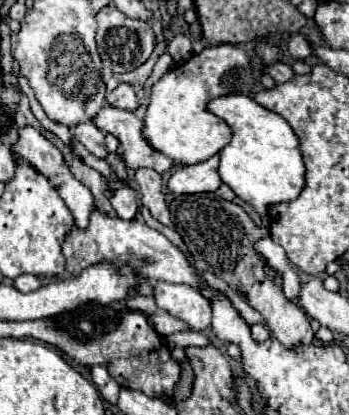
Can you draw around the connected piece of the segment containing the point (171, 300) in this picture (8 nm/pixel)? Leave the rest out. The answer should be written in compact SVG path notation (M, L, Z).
M159 280L153 290L157 306L189 324L191 330L205 330L211 326L211 304L193 286Z

